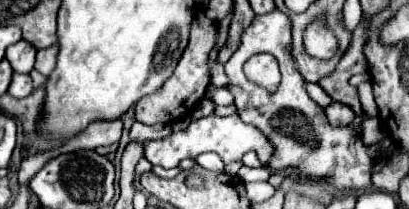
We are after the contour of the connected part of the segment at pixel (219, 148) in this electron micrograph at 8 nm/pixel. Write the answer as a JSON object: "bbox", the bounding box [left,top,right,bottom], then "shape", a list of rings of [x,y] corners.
{"bbox":[143,115,273,169],"shape":[[[207,115],[207,117],[201,117],[201,119],[195,119],[195,121],[191,121],[191,125],[185,131],[175,131],[167,139],[143,141],[143,149],[145,149],[145,159],[149,163],[161,165],[165,169],[177,167],[183,159],[195,159],[197,155],[201,155],[205,151],[219,153],[225,163],[241,159],[251,149],[261,157],[263,165],[267,165],[269,157],[273,155],[273,143],[269,143],[269,139],[259,129],[243,123],[239,119],[239,115],[229,115],[229,117]]]}

